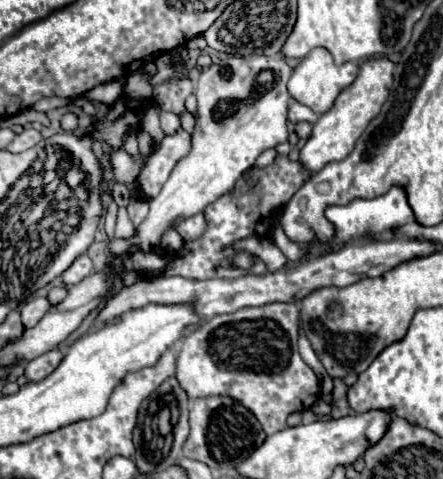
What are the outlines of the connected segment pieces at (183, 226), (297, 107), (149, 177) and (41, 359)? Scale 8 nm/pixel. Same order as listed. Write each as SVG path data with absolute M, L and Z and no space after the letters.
M203 214L189 216L187 220L181 220L175 226L175 230L181 234L183 240L195 240L205 232L205 218L203 218Z
M291 102L291 106L289 106L289 120L291 120L293 124L303 122L303 120L307 120L307 122L315 124L315 120L317 120L317 118L319 118L319 116L317 116L311 108L307 108L307 106L299 104L299 102Z
M179 130L173 136L165 136L161 142L159 150L153 150L145 170L141 172L141 186L139 192L145 198L155 198L163 184L167 182L171 170L175 168L175 164L187 156L187 152L191 150L191 136L185 130Z
M55 348L55 350L49 350L49 352L45 352L45 354L29 360L27 366L25 366L25 376L29 380L43 380L43 378L47 378L61 364L63 356L65 354Z

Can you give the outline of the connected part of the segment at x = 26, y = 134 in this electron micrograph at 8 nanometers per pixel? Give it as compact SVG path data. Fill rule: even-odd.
M25 128L5 150L9 150L9 152L15 152L15 154L19 154L19 152L25 152L25 150L29 150L29 148L33 148L37 142L41 142L41 134L37 132L37 130L33 130L33 128Z

